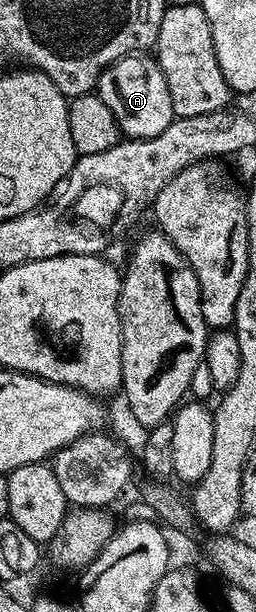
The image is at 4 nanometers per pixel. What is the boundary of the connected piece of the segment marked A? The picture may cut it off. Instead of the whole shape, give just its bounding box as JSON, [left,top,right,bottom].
[97,53,176,141]

